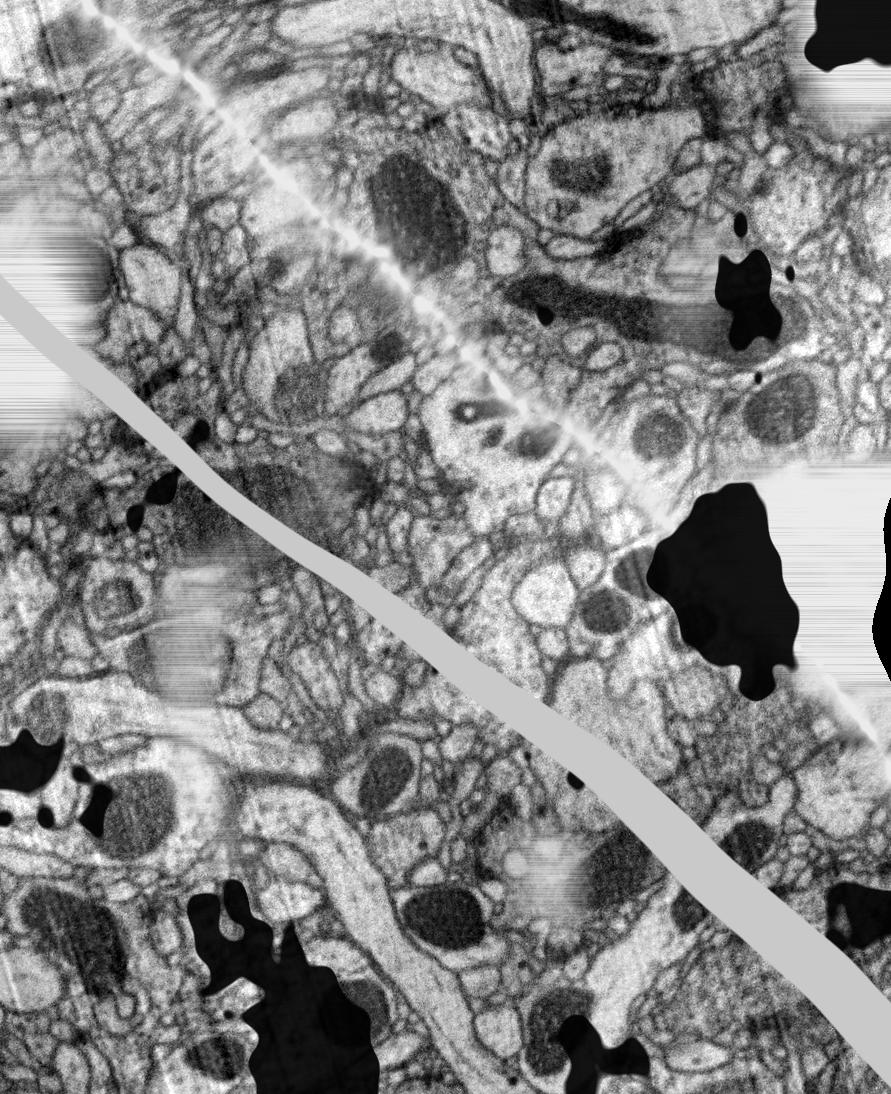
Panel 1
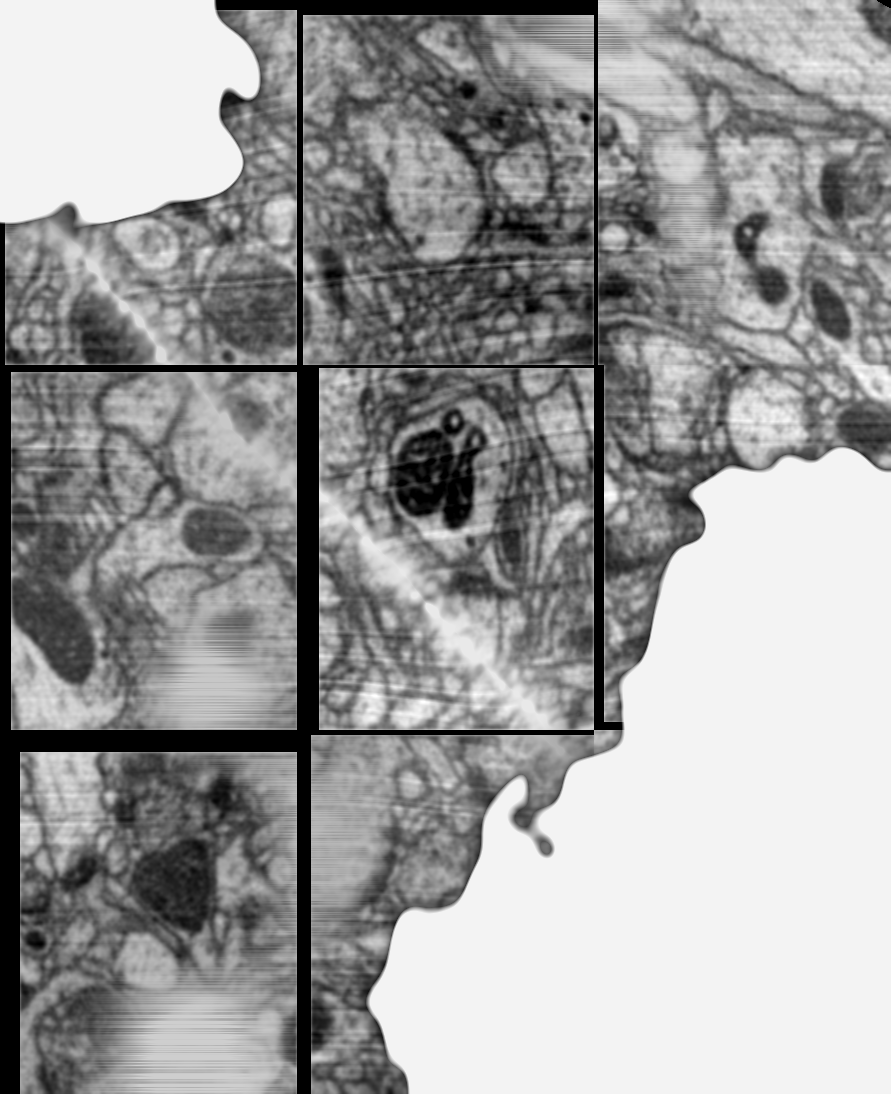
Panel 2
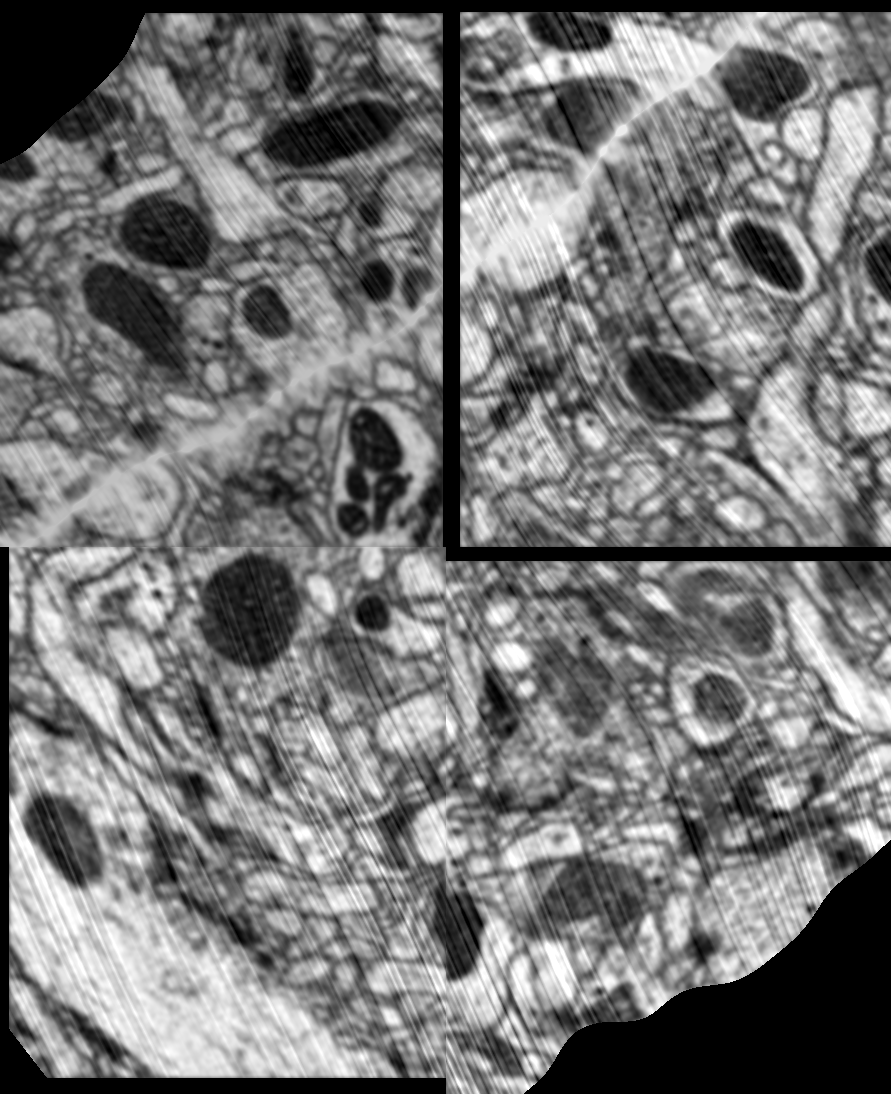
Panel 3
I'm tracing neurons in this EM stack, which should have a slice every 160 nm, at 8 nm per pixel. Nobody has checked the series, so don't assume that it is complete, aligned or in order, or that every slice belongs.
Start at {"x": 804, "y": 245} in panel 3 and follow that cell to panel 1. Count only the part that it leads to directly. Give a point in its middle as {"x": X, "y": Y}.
{"x": 453, "y": 923}

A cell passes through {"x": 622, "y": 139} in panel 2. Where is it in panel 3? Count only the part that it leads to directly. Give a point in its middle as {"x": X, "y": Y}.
{"x": 139, "y": 591}

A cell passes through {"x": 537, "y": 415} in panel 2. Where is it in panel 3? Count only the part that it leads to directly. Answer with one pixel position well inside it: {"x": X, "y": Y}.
{"x": 416, "y": 575}

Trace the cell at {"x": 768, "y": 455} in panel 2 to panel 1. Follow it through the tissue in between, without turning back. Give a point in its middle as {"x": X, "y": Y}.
{"x": 154, "y": 282}

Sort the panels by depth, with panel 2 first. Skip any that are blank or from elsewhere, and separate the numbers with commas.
2, 3, 1

